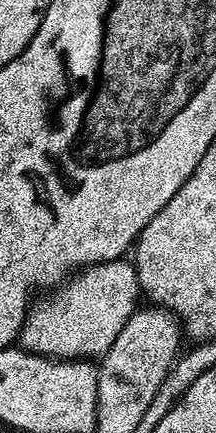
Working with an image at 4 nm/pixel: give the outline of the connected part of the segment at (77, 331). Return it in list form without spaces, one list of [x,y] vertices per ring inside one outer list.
[[[122,258],[108,260],[102,264],[91,264],[70,276],[52,294],[41,298],[46,298],[46,300],[38,299],[28,309],[19,337],[20,347],[24,348],[26,352],[35,352],[39,356],[47,356],[54,360],[100,358],[111,346],[111,342],[115,342],[115,338],[119,338],[119,330],[123,330],[125,323],[137,311],[142,296],[137,267],[128,259]]]

